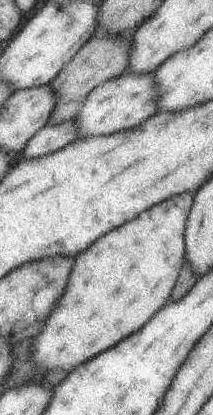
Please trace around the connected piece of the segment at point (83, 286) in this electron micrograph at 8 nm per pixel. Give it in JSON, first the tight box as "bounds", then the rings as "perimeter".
{"bounds":[31,193,193,371],"perimeter":[[[192,193],[174,195],[102,235],[75,256],[74,268],[64,294],[45,321],[40,334],[32,339],[31,361],[37,364],[38,369],[70,371],[140,330],[167,304],[185,263],[185,228],[193,198]]]}

